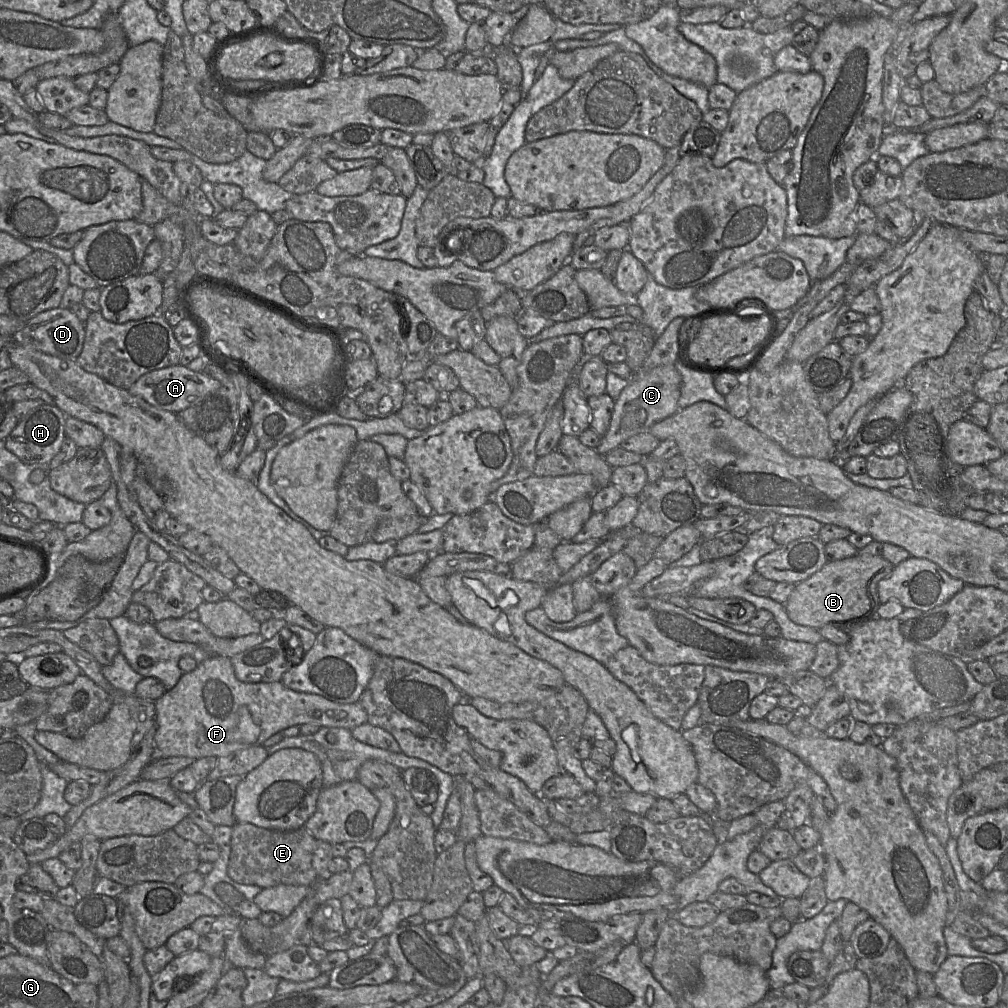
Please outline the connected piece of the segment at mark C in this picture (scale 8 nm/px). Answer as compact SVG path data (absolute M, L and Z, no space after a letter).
M675 364L659 366L647 373L631 377L628 385L615 399L609 428L600 438L595 450L605 456L611 450L620 447L621 443L629 437L647 432L655 423L675 414L679 410L681 382L681 375Z

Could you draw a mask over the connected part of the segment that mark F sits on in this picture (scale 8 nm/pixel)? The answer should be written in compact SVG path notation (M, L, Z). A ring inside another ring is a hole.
M211 655L204 661L197 664L197 667L188 673L183 673L179 682L170 690L167 690L163 696L155 701L156 715L155 723L157 730L155 734L156 743L156 758L168 758L173 756L184 756L193 758L194 760L207 757L215 756L217 758L227 756L235 751L242 750L251 746L263 745L264 741L276 732L282 731L290 726L300 726L302 724L315 724L319 727L342 727L352 731L353 728L367 722L367 713L359 702L351 704L338 704L329 701L323 696L294 691L286 687L281 681L267 682L267 683L246 683L237 679L234 667L229 657L220 655Z

